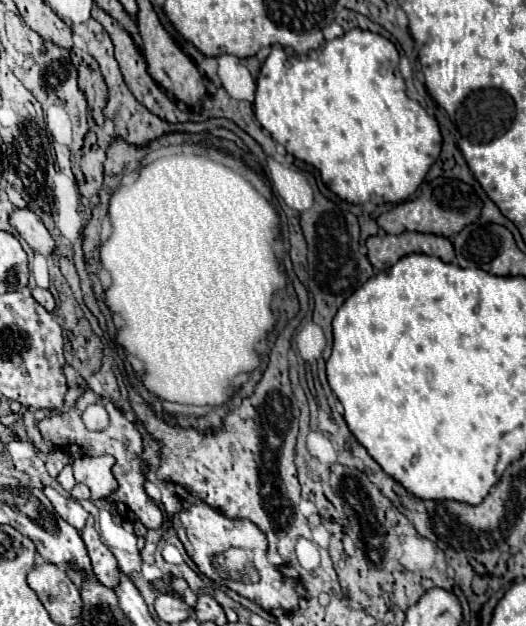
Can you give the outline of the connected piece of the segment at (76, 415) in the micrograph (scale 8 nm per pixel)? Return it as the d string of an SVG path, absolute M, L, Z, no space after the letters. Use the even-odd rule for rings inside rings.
M85 390L77 402L71 406L69 412L61 412L61 414L51 414L43 420L37 422L37 428L43 436L43 440L51 442L55 448L61 448L65 452L69 452L71 458L81 458L81 456L103 456L103 454L109 454L115 458L115 466L113 466L113 476L117 480L117 490L107 496L107 502L113 504L117 508L117 512L129 520L129 522L141 522L145 524L145 528L159 528L161 522L163 522L163 514L159 510L157 504L153 504L153 500L145 494L145 488L143 488L143 482L145 482L145 474L143 474L143 468L141 468L141 434L139 430L121 414L121 410L117 410L113 406L113 402L109 398L99 398L93 390ZM91 404L101 404L105 406L107 414L109 414L109 426L105 430L97 430L97 432L91 432L85 428L83 420L81 420L81 414L85 412L87 406Z

